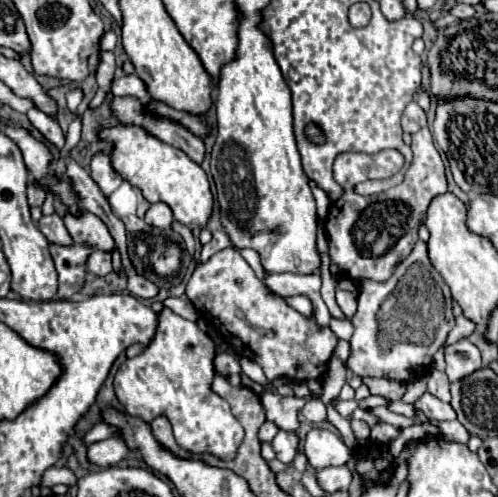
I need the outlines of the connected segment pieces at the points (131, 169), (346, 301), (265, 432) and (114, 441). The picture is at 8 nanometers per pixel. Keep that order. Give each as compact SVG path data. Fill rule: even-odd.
M114 126L100 134L112 142L112 166L132 186L142 190L142 196L150 202L164 202L174 212L174 220L188 228L204 228L212 216L214 196L204 170L192 162L182 150L168 146L154 136L146 134L140 126Z
M338 288L336 290L336 302L348 318L352 318L352 314L356 314L356 296L352 292L344 292Z
M264 422L262 424L262 428L260 428L260 432L258 432L258 440L260 442L272 442L272 438L276 436L276 432L278 432L278 428L272 424L272 422Z
M106 438L100 442L94 442L88 446L86 458L90 464L96 466L116 466L122 458L130 456L130 450L126 448L126 444L120 438Z

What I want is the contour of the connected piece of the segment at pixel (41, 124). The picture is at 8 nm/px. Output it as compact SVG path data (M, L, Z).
M32 108L32 110L28 112L28 118L30 118L30 122L34 124L34 128L38 128L56 148L62 148L62 146L64 146L64 132L62 132L60 124L58 124L52 116L44 114L44 112L38 110L38 108Z

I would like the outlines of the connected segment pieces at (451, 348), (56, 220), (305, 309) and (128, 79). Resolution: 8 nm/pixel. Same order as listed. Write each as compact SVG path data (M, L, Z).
M462 338L454 344L446 344L444 358L446 358L446 374L452 382L472 374L482 366L480 350L468 338Z
M50 214L50 216L44 216L40 222L38 222L38 228L44 232L44 236L52 242L52 244L58 244L58 246L72 246L72 238L68 238L68 230L62 222L62 218L58 214Z
M286 296L284 298L292 308L296 308L298 312L302 312L304 316L312 316L314 308L312 308L312 302L306 298L306 296Z
M132 74L132 76L122 76L122 78L112 80L110 90L112 90L114 96L138 96L138 98L142 98L142 100L148 100L146 86L144 86L144 82L142 82L136 74Z

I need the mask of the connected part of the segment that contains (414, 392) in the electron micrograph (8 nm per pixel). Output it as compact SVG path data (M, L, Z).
M424 378L406 384L406 392L404 392L404 396L402 396L402 402L412 404L412 402L414 402L414 400L424 392L424 390L426 390L426 382L424 382Z

